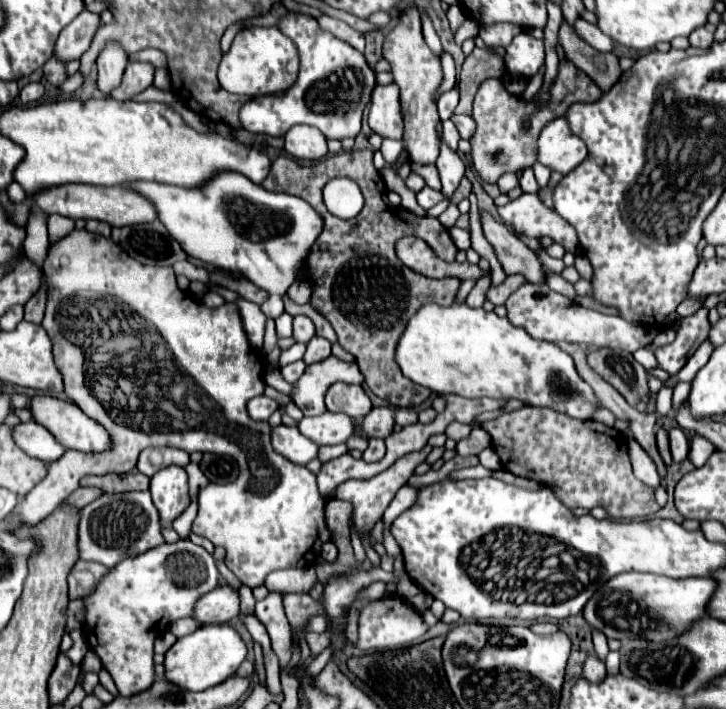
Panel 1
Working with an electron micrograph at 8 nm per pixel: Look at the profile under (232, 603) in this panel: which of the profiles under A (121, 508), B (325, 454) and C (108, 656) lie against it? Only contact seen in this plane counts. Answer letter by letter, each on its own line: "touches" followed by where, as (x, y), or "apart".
A: apart
B: apart
C: touches (200, 597)

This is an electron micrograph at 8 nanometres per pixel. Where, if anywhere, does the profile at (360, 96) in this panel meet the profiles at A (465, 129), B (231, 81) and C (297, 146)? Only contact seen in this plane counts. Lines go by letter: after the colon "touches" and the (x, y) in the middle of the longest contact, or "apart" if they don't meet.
A: apart
B: touches (297, 53)
C: touches (308, 125)

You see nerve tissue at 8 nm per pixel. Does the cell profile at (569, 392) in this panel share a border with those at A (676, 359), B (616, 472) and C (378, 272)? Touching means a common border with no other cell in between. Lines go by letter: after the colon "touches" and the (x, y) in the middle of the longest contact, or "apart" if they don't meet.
A: apart
B: touches (559, 413)
C: touches (400, 338)

